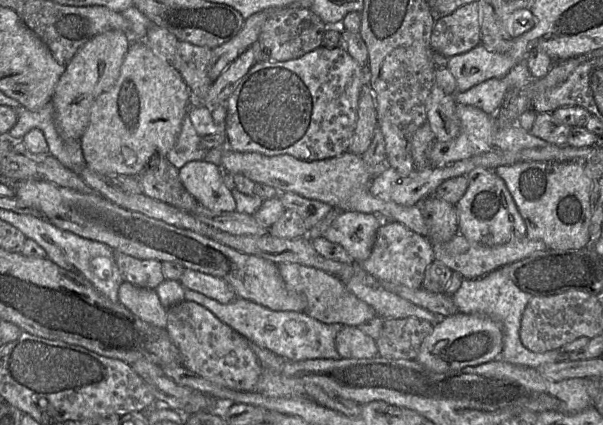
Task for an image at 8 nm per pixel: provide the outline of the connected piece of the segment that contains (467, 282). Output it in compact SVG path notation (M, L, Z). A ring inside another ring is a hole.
M501 268L481 278L464 279L460 288L453 295L453 301L460 313L485 315L495 319L500 324L503 330L501 360L534 369L546 364L565 361L568 353L564 353L561 350L534 353L522 345L520 341L521 319L528 302L532 298L531 295L521 291L512 280L503 273Z

